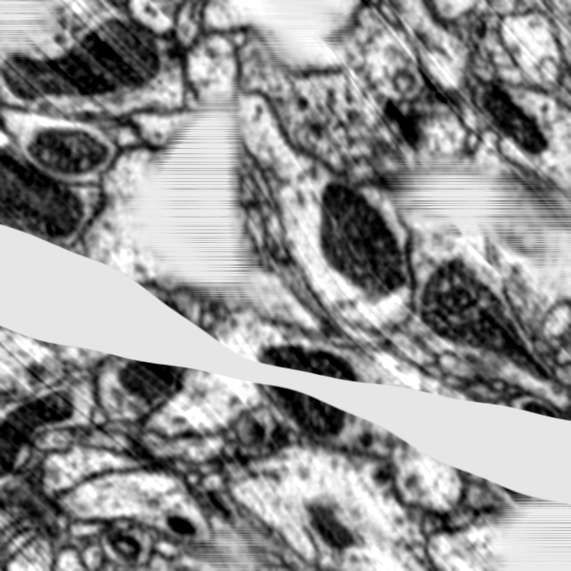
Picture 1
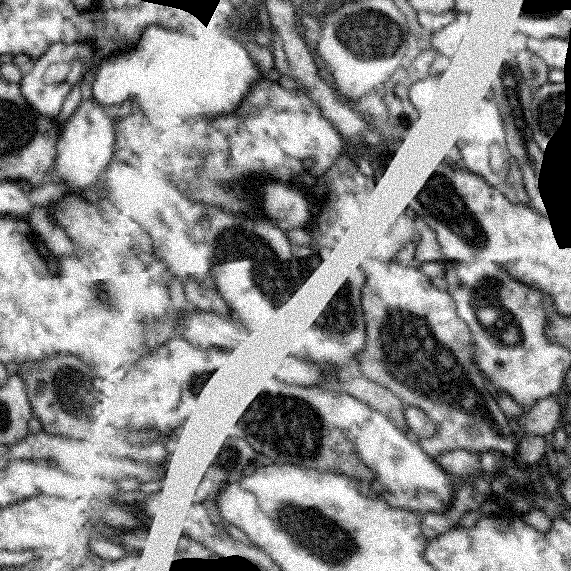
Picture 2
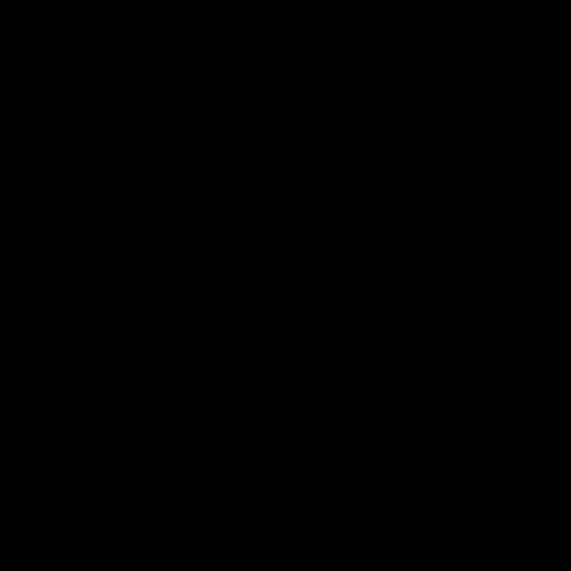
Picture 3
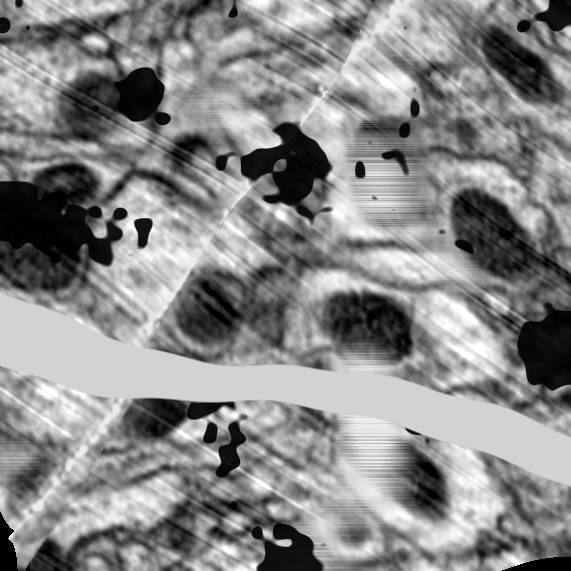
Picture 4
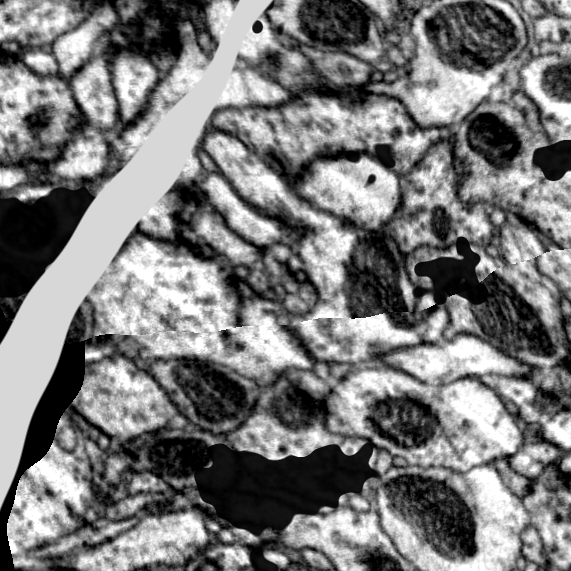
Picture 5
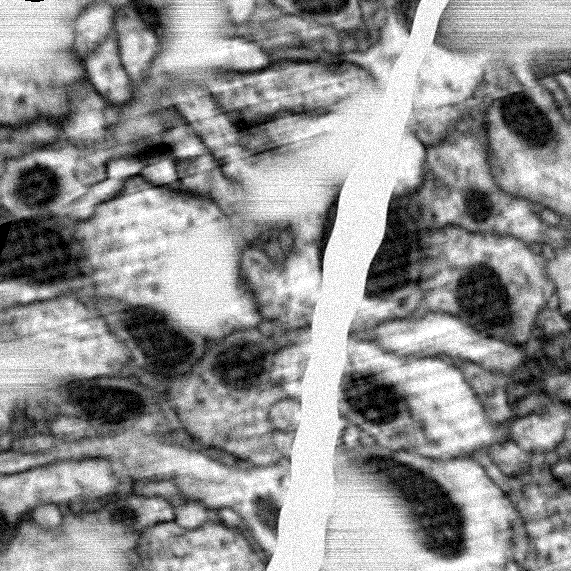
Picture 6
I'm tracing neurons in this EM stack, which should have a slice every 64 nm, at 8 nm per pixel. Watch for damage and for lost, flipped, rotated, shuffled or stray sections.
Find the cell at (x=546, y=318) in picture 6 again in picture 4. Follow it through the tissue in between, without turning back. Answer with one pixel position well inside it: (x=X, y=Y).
(x=569, y=263)

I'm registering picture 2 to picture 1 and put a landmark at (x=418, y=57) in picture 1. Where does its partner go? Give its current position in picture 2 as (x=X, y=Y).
(x=327, y=133)

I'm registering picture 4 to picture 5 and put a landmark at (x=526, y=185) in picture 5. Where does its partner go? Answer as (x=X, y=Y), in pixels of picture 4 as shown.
(x=561, y=113)

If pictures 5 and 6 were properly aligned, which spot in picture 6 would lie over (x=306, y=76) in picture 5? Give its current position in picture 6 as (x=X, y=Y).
(x=289, y=45)

